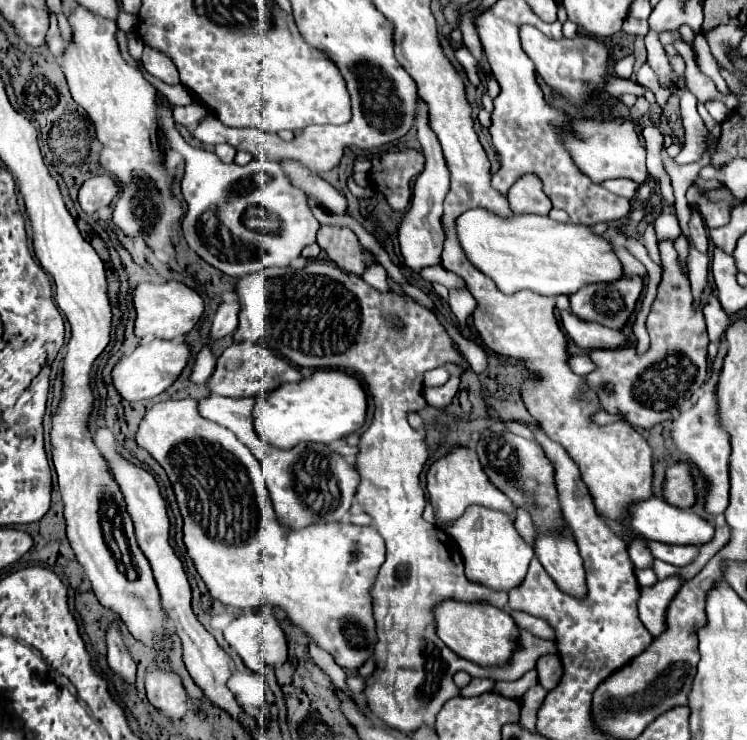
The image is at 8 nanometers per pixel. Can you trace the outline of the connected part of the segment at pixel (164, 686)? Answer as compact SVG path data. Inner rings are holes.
M155 667L145 675L145 691L149 703L171 723L183 721L187 713L187 697L181 677L169 669Z

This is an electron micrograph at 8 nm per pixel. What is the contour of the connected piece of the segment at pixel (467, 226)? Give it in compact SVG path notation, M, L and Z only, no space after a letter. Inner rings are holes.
M475 207L465 213L461 213L455 219L455 231L459 237L459 245L465 253L465 257L487 277L495 281L495 285L503 293L515 293L521 289L535 291L539 295L571 295L579 287L587 283L599 283L599 281L615 281L621 277L621 263L613 253L613 245L595 235L591 227L587 225L571 225L571 223L557 223L543 215L513 215L513 217L501 217L487 209Z

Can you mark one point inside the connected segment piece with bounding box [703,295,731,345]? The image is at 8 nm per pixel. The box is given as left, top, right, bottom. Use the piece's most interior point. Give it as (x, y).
(717, 321)

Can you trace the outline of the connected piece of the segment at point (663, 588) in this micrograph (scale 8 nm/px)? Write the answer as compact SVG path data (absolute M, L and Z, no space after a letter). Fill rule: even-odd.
M671 575L663 581L657 581L653 587L641 587L639 599L637 599L639 617L653 637L657 637L663 631L667 603L673 599L679 587L681 587L679 575Z

